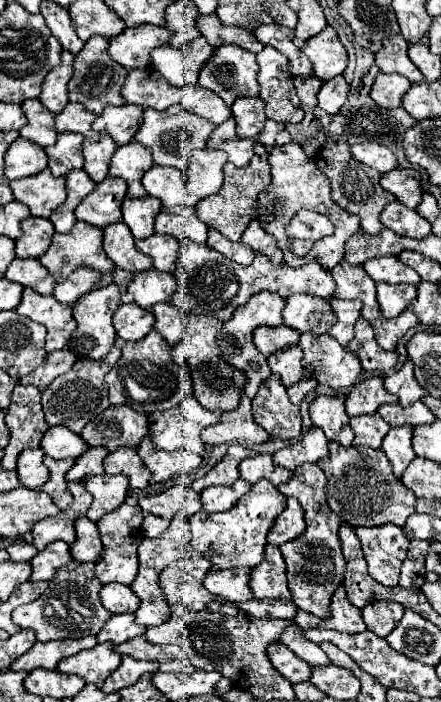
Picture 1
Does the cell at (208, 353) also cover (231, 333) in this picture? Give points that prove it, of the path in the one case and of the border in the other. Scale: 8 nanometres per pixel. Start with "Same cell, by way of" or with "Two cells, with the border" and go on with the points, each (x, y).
Two cells, with the border (223, 323), (221, 332), (217, 337), (221, 357), (230, 366), (245, 372), (246, 385), (244, 386), (244, 393)

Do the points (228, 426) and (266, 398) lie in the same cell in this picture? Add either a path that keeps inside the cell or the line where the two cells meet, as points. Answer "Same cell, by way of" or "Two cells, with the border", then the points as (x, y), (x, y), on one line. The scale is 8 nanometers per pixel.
Two cells, with the border (251, 399), (253, 419), (260, 426), (262, 426), (264, 430), (266, 430), (266, 432), (270, 435), (272, 441)

